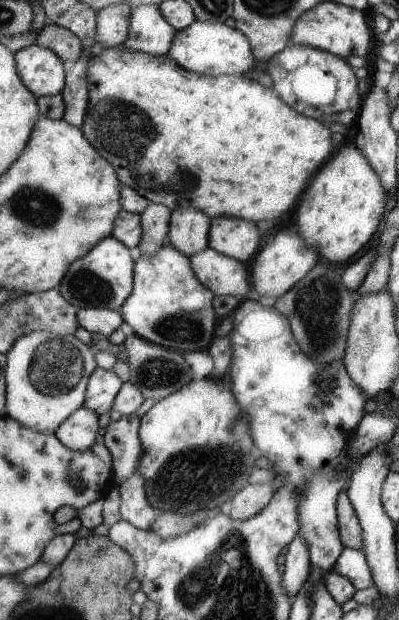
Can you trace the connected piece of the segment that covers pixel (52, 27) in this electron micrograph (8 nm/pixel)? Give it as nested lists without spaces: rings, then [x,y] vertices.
[[[46,24],[39,32],[36,42],[45,49],[56,51],[60,59],[76,62],[83,53],[83,45],[80,39],[68,29],[55,24]]]

